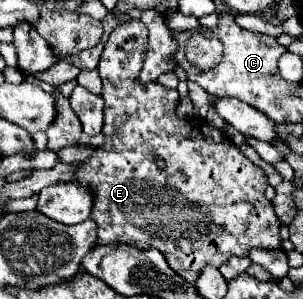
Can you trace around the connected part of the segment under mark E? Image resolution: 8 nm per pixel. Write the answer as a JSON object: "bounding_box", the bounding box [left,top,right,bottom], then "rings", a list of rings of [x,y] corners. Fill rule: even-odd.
{"bounding_box":[73,21,281,283],"rings":[[[129,21],[115,27],[107,39],[99,61],[99,75],[103,79],[101,97],[105,101],[105,143],[83,161],[83,171],[79,171],[73,181],[83,187],[91,187],[91,193],[95,193],[91,219],[97,223],[99,245],[125,243],[139,249],[155,247],[163,253],[173,271],[177,271],[187,283],[195,283],[205,265],[219,267],[229,257],[247,257],[253,247],[281,247],[279,219],[271,203],[265,199],[269,183],[261,167],[251,163],[221,131],[211,129],[201,119],[177,117],[177,91],[159,83],[135,83],[143,65],[147,43],[147,27],[141,21]],[[157,157],[165,161],[163,169],[155,165]]]}

